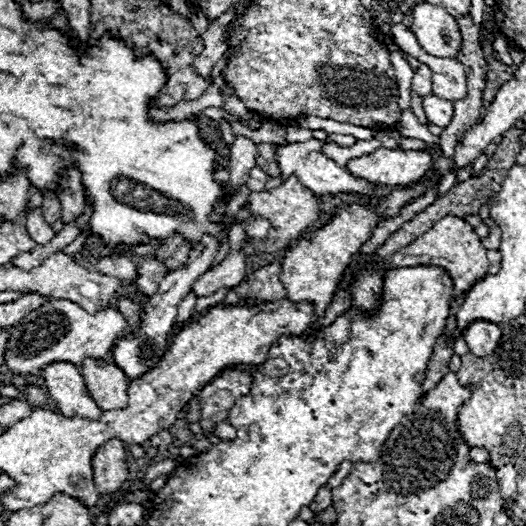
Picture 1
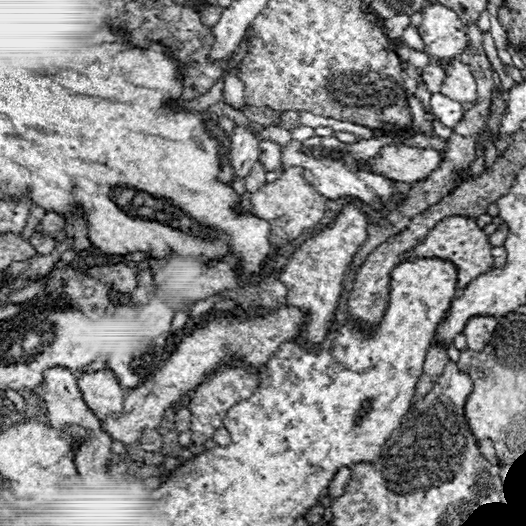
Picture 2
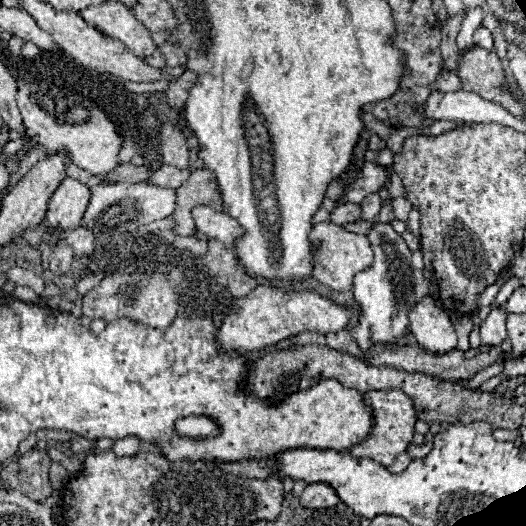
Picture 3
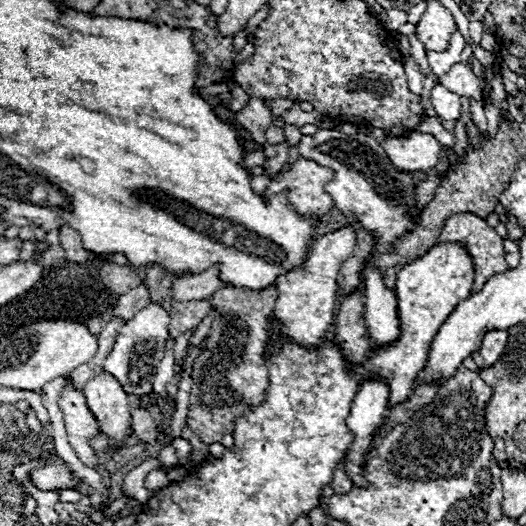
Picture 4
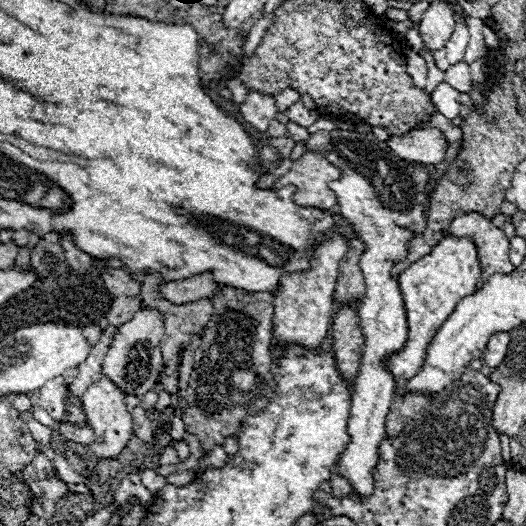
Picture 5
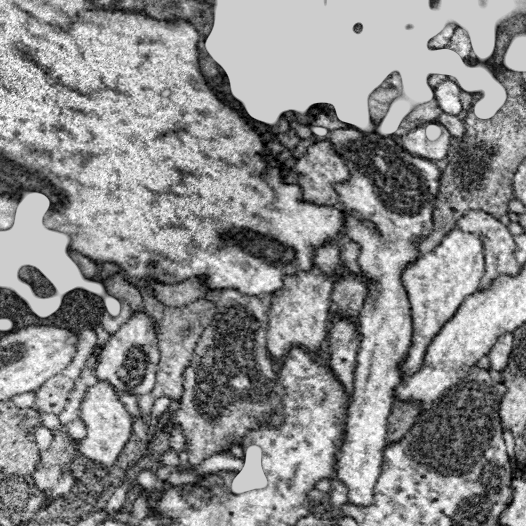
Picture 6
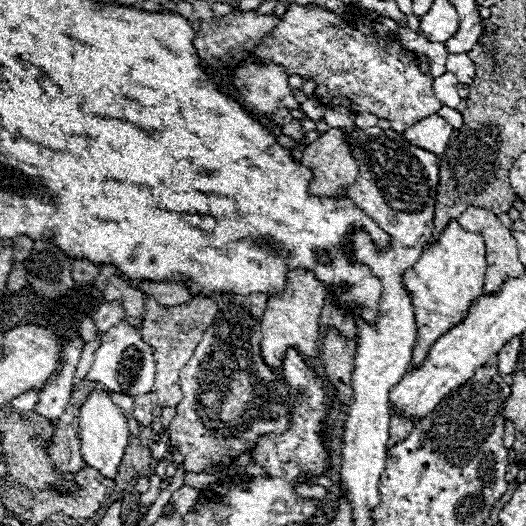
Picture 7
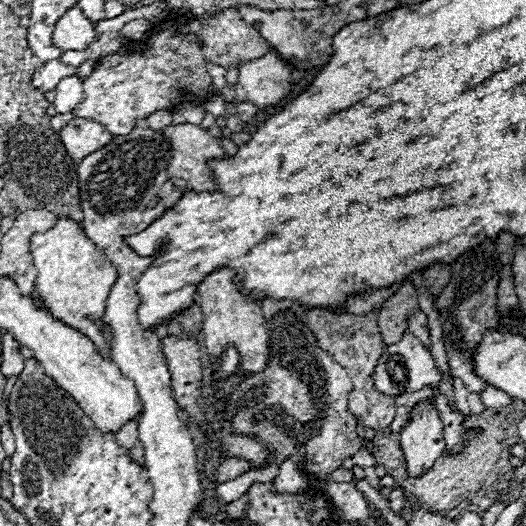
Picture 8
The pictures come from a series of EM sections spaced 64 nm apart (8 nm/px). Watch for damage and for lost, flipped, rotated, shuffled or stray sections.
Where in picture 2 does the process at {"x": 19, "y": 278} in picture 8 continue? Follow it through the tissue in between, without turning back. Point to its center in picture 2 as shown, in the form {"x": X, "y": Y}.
{"x": 456, "y": 239}

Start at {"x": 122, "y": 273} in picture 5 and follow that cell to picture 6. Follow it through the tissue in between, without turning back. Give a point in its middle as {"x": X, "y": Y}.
{"x": 116, "y": 287}

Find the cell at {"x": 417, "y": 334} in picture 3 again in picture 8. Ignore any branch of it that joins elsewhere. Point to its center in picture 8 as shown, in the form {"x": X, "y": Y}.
{"x": 84, "y": 137}

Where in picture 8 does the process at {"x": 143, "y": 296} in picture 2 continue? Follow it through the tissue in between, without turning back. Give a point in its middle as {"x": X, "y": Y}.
{"x": 417, "y": 324}

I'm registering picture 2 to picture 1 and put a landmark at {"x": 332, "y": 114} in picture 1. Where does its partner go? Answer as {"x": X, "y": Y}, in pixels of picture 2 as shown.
{"x": 334, "y": 116}

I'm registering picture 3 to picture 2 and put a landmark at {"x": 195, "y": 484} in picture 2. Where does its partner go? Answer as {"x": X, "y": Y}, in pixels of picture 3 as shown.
{"x": 48, "y": 330}

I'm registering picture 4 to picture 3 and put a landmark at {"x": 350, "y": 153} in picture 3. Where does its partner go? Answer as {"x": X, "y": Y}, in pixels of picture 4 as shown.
{"x": 218, "y": 130}

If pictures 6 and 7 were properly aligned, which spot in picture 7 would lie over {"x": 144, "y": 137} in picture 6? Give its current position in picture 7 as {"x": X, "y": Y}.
{"x": 143, "y": 135}

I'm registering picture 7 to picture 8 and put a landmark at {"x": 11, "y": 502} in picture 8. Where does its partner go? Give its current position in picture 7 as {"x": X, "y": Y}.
{"x": 509, "y": 487}

